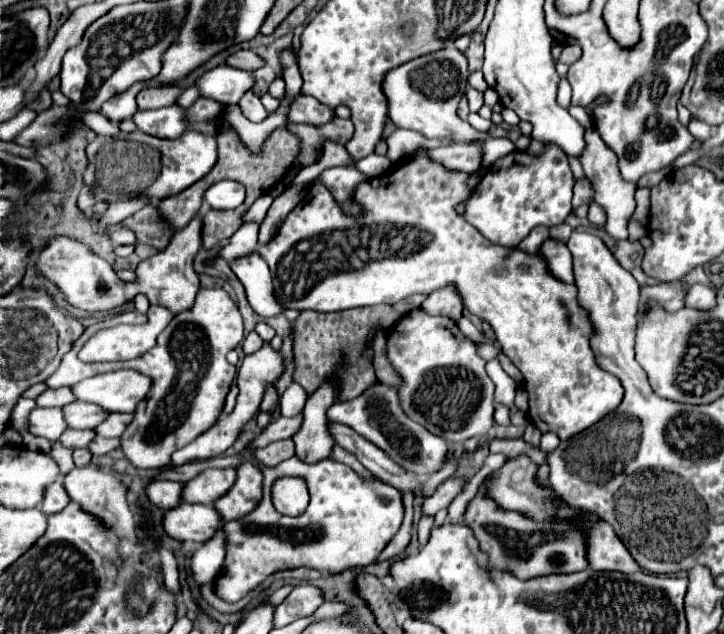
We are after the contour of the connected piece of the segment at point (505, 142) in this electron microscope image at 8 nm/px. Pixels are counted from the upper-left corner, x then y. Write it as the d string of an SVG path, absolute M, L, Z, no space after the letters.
M495 137L495 139L489 139L489 141L485 141L483 143L483 147L481 147L481 151L483 151L483 155L481 155L481 167L491 167L497 159L501 159L501 157L505 157L507 153L511 153L511 151L515 151L515 145L509 141L509 139L505 139L505 137Z

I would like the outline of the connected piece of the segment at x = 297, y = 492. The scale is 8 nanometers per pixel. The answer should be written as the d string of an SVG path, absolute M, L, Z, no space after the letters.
M283 477L272 487L274 507L283 515L298 516L309 504L310 496L303 478Z

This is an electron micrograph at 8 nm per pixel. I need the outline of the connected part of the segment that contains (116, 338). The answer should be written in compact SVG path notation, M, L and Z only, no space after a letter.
M151 305L147 311L147 323L145 325L135 326L115 326L115 328L103 329L97 335L93 335L85 347L79 351L79 359L83 361L125 361L125 359L135 359L141 353L149 351L155 345L157 335L169 325L169 321L173 319L173 313L167 307L161 305Z

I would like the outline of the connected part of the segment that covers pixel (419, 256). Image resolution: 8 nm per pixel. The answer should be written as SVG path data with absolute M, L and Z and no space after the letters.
M415 151L415 155L411 159L407 159L405 163L401 163L397 169L393 167L387 175L383 177L375 177L375 179L369 179L365 181L361 187L355 189L355 201L359 201L367 213L361 215L361 217L349 217L345 215L339 205L335 203L333 195L329 193L329 189L315 181L311 187L307 187L307 193L303 197L303 201L287 215L285 223L281 225L279 233L275 235L275 239L271 239L269 243L265 245L259 245L259 255L263 255L263 259L267 261L269 269L271 269L271 275L273 275L273 283L275 283L275 297L279 299L279 303L283 303L285 309L313 309L313 311L321 311L321 313L327 313L327 311L345 311L345 309L353 309L353 307L369 307L369 305L379 305L379 303L397 303L409 295L415 295L415 293L423 293L423 295L429 295L449 283L453 283L457 287L457 291L461 293L463 297L463 303L465 307L485 319L495 335L497 335L497 341L503 349L505 355L509 355L509 359L513 361L513 365L521 371L523 375L523 381L525 381L525 391L529 393L529 421L535 423L541 433L547 433L547 431L553 431L559 435L559 439L569 439L571 435L577 435L579 431L595 425L599 419L603 419L607 413L611 413L615 407L619 407L621 399L623 399L623 385L621 381L603 371L599 365L597 365L597 359L595 359L595 353L589 345L589 339L593 335L593 325L591 321L587 319L589 313L579 305L577 301L577 287L575 285L565 285L565 283L559 283L555 281L547 267L545 267L545 261L539 257L539 255L529 255L529 253L523 253L519 249L505 249L505 247L499 247L499 245L493 245L491 241L487 241L475 227L471 227L465 219L461 219L457 213L455 213L455 203L461 203L465 201L469 195L471 195L471 189L467 187L467 173L455 173L455 171L443 171L443 167L439 167L439 163L429 163L429 159L423 155L423 151Z

